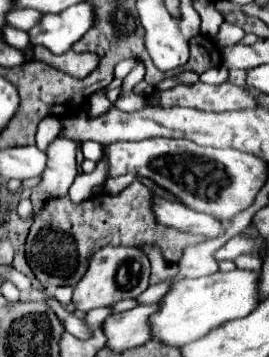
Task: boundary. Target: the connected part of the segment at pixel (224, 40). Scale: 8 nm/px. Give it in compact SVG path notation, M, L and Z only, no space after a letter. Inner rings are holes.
M222 23L220 25L220 31L218 35L214 37L219 48L224 48L232 45L232 43L240 43L244 39L244 31L238 27L238 25L232 25L232 23Z

